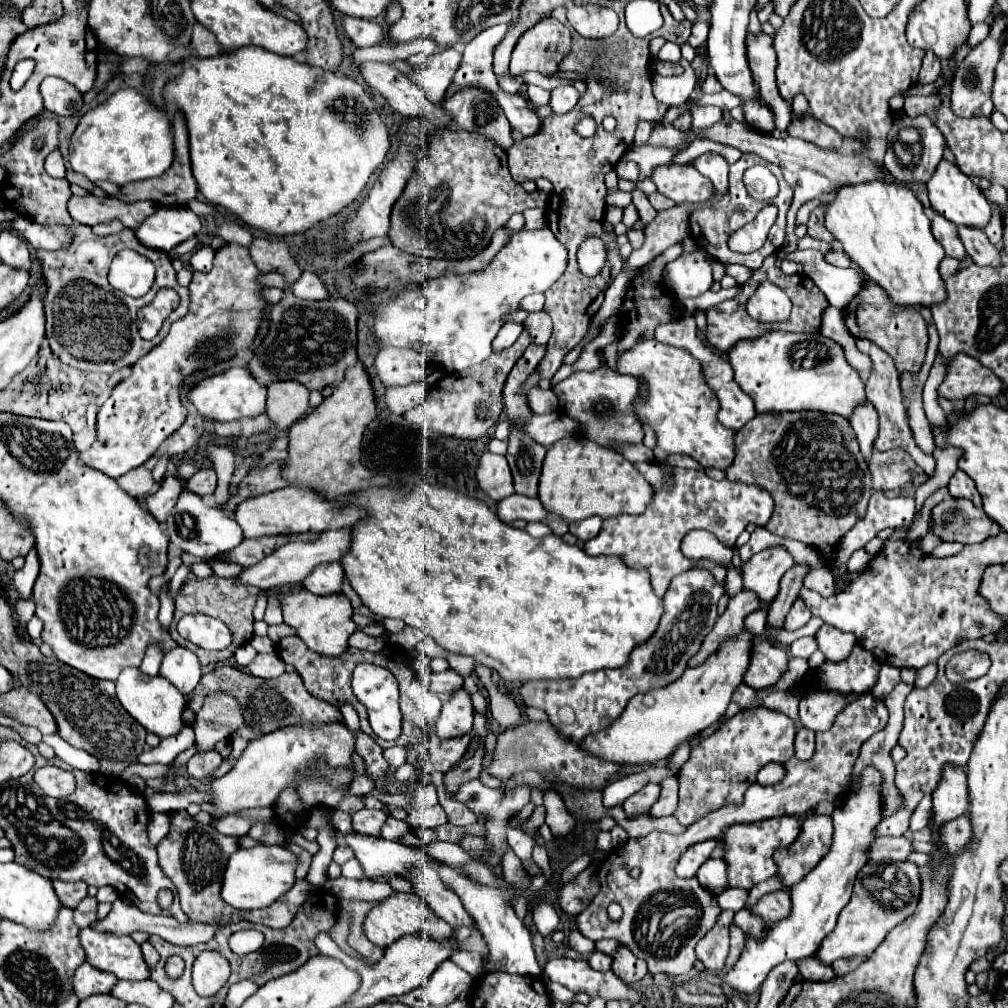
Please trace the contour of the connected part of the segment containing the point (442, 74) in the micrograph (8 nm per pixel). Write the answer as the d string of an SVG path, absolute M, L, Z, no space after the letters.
M444 47L440 53L434 53L426 65L420 65L418 71L414 69L414 75L410 79L420 85L420 89L432 103L442 103L446 89L450 87L450 81L460 67L460 61L460 49Z

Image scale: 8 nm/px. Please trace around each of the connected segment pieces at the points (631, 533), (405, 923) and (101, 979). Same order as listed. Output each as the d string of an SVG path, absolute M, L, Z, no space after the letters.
M636 463L638 471L654 485L656 495L654 501L648 505L648 509L642 515L618 515L612 519L604 521L604 529L598 533L598 537L590 539L584 545L584 551L588 555L618 555L622 557L630 567L634 569L646 569L652 577L652 589L656 591L656 595L664 595L664 591L668 589L668 583L672 577L676 577L682 571L688 571L690 567L703 567L714 573L716 581L724 581L724 567L720 567L718 563L708 563L708 561L692 561L688 557L684 557L684 553L680 551L680 543L684 539L684 535L692 529L706 529L710 533L716 535L716 539L728 547L732 547L738 539L738 535L746 529L748 523L760 525L764 527L772 515L774 509L774 501L768 495L766 489L756 487L756 485L744 485L744 483L716 483L714 479L710 479L704 469L694 471L694 469L674 469L674 487L670 491L666 491L662 487L664 483L664 471L656 465L656 463Z
M396 893L394 897L388 897L382 903L378 903L368 913L368 917L364 921L364 931L366 931L366 937L382 949L392 945L396 939L400 939L404 935L412 935L412 933L420 933L420 935L424 935L424 939L434 939L438 943L454 943L452 927L446 921L442 921L428 907L428 903L424 903L424 899L420 899L420 895L406 895L406 893Z
M82 963L74 975L74 991L80 999L86 999L96 993L110 993L116 981L116 975L96 971L96 967L92 967L90 963Z

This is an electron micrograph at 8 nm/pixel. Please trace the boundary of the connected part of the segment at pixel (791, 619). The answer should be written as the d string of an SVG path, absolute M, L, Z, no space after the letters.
M796 599L796 603L792 605L792 609L790 609L788 617L786 617L784 629L786 629L786 631L796 631L796 629L804 627L804 625L810 621L810 617L812 617L812 615L810 615L808 607L806 607L800 599Z

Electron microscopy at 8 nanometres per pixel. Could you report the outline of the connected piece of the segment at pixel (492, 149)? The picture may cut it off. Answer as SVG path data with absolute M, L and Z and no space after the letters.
M444 131L444 135L436 135L430 151L418 163L416 173L410 177L404 193L394 203L388 237L392 245L424 259L466 259L484 251L494 231L504 227L514 213L522 213L528 207L546 207L546 201L546 193L526 193L522 185L510 177L506 151L492 139L470 131Z

